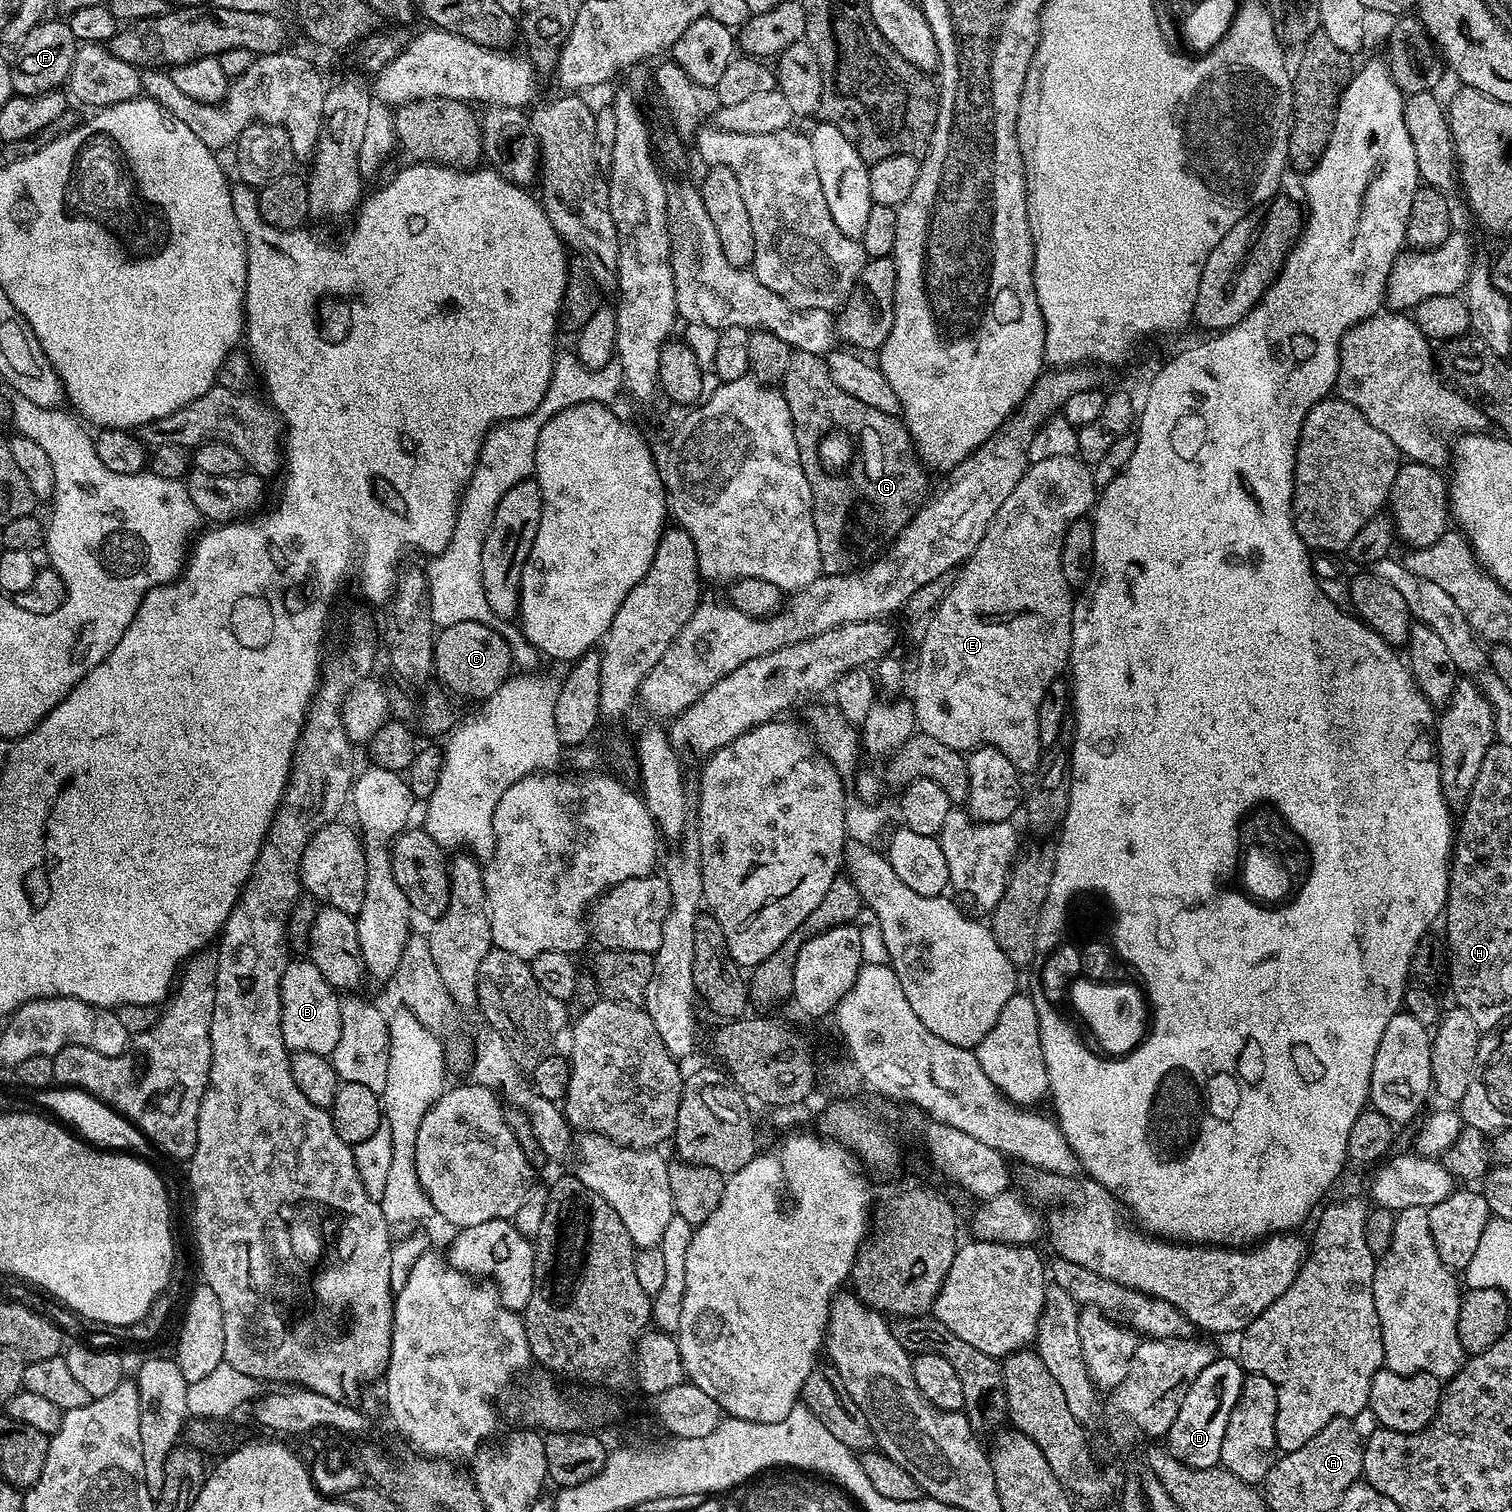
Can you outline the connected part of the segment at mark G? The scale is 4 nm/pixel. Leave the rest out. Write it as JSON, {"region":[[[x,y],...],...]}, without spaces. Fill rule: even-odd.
{"region":[[[793,351],[790,366],[786,366],[782,391],[799,428],[800,447],[806,453],[804,469],[809,482],[813,485],[812,513],[814,530],[818,530],[820,563],[823,571],[828,574],[855,572],[877,554],[883,553],[899,536],[900,531],[914,519],[916,511],[924,505],[930,495],[929,469],[916,452],[916,444],[912,440],[912,435],[908,433],[903,419],[900,416],[882,414],[866,402],[858,402],[858,398],[846,394],[846,390],[842,390],[842,386],[838,386],[830,376],[828,366],[820,366],[818,372],[818,356],[809,352]],[[825,428],[844,428],[844,432],[848,432],[844,440],[852,440],[852,453],[856,454],[853,460],[841,456],[837,462],[830,456],[820,454],[829,452],[828,448],[820,448],[820,432]],[[843,467],[852,468],[852,476],[847,476]]]}

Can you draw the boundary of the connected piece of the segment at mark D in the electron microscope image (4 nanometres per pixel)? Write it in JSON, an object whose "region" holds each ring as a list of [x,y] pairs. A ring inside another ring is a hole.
{"region":[[[1216,1358],[1210,1366],[1206,1366],[1206,1370],[1202,1370],[1202,1374],[1198,1374],[1198,1378],[1194,1378],[1186,1398],[1182,1398],[1178,1418],[1174,1418],[1174,1426],[1170,1426],[1166,1437],[1166,1447],[1174,1458],[1192,1468],[1215,1468],[1220,1464],[1226,1422],[1230,1422],[1230,1410],[1234,1410],[1234,1402],[1238,1402],[1245,1375],[1239,1359]]]}

